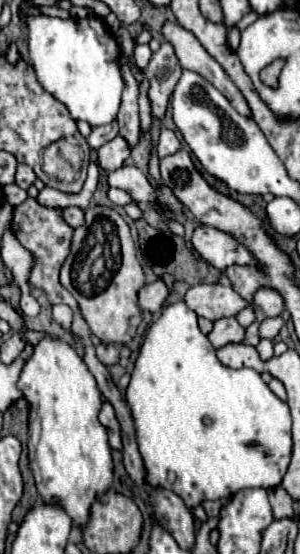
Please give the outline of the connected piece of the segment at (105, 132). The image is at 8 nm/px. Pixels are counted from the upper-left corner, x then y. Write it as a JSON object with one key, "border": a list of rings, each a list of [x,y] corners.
{"border":[[[113,120],[113,124],[105,124],[105,126],[93,128],[91,134],[89,134],[89,138],[87,138],[87,142],[91,144],[91,148],[97,150],[97,148],[101,148],[105,142],[113,140],[113,138],[117,136],[117,132],[119,132],[119,126],[117,126],[117,122]]]}

